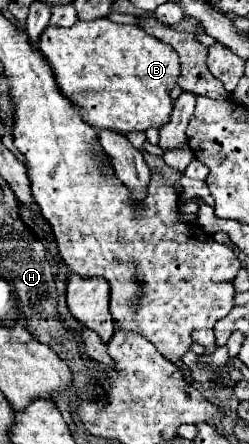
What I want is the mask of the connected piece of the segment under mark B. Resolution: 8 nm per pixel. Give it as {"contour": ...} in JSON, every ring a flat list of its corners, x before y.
{"contour":[[99,17,93,21,77,21,71,27,49,25,41,33,37,47,45,53,47,61,53,63,53,71,57,77,57,85,65,97,71,97,73,103,83,107,83,119,99,129,111,129,119,133,129,131,147,131,149,127,161,127,169,121,173,101,169,97,171,89,177,85,179,77,179,55,169,49,157,37,147,35,139,25,125,25,115,23,107,17]]}

